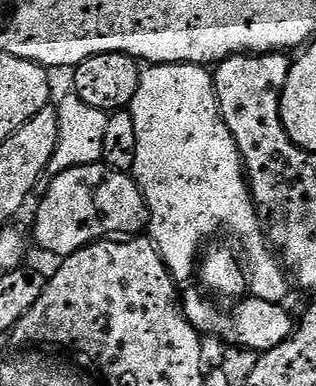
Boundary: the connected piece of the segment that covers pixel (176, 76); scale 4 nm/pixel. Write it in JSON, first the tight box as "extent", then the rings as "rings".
{"extent":[129,64,293,304],"rings":[[[148,64],[140,72],[137,95],[133,95],[129,112],[137,127],[137,163],[133,163],[130,174],[145,195],[147,210],[151,213],[149,236],[171,276],[179,283],[189,280],[194,273],[196,276],[204,252],[203,244],[218,233],[232,233],[239,237],[247,252],[245,272],[249,278],[250,296],[265,299],[265,303],[284,304],[293,290],[293,281],[276,250],[269,247],[265,225],[251,197],[239,148],[219,110],[214,76],[201,65]]]}

